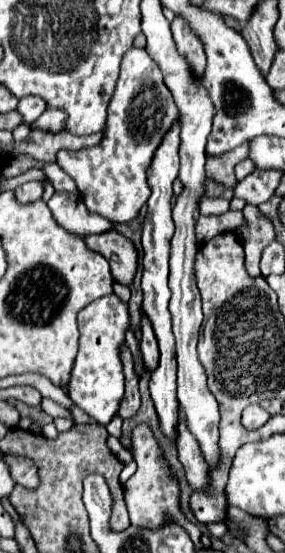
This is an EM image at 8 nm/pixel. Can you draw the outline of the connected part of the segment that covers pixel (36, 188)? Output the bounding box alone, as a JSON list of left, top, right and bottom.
[16,181,42,203]

